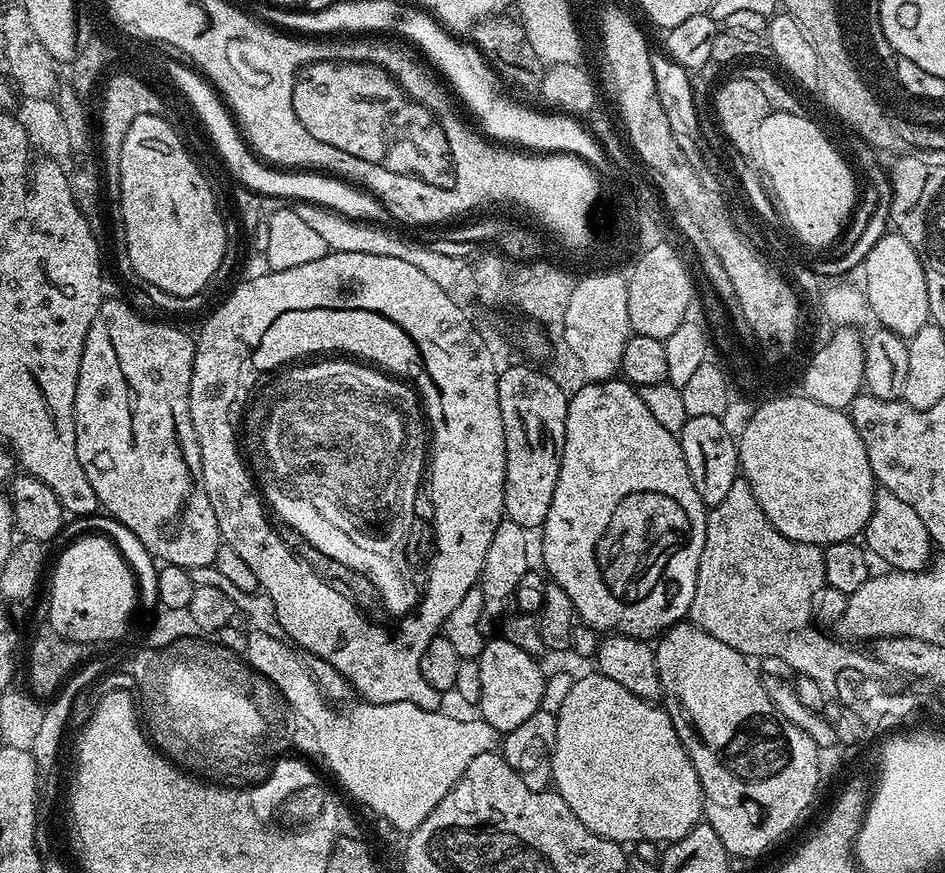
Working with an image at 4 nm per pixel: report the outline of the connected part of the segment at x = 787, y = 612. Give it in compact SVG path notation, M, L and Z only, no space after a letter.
M737 478L726 498L708 508L706 542L698 562L694 602L688 611L691 623L714 634L718 642L734 646L734 650L746 657L782 658L792 667L793 673L814 678L825 693L831 694L836 689L836 676L828 672L828 647L833 637L828 634L812 636L812 596L823 587L824 548L818 544L794 542L781 534L770 518L766 518L762 506L758 506L758 498L754 498L754 490L750 490L748 480Z

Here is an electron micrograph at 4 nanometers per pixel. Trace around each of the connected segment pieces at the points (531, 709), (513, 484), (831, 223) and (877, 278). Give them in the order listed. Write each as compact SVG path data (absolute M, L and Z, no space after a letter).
M511 638L489 639L478 659L482 674L482 698L478 705L478 716L497 734L518 730L526 718L541 711L546 672L540 669L537 657L524 649L523 643Z
M516 364L499 373L498 406L502 410L504 445L506 446L506 470L504 471L504 514L507 519L518 522L526 530L539 529L550 510L554 498L554 486L560 473L560 459L564 453L566 438L566 414L568 413L569 393L560 389L547 371L527 368Z
M769 111L766 122L756 131L754 155L766 169L766 175L772 176L774 191L781 196L780 205L788 221L796 224L805 239L832 246L856 204L857 177L830 136L808 119L807 115Z
M894 230L889 231L866 254L862 265L862 283L865 286L864 297L868 300L868 311L875 323L889 328L894 334L910 337L918 334L924 324L929 323L928 295L926 294L926 274L914 246L906 242Z

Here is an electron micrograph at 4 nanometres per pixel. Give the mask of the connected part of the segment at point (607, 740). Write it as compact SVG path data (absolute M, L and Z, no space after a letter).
M593 674L593 676L584 676L581 680L578 678L572 680L569 694L558 705L556 725L558 726L558 738L552 755L552 784L555 791L559 792L560 797L566 802L566 806L570 806L570 810L574 810L578 822L582 822L582 826L586 826L586 830L607 840L612 840L618 845L632 846L641 840L653 842L681 840L683 836L690 834L694 825L701 823L704 814L704 791L698 782L694 762L690 762L676 733L675 724L659 703L644 700L638 694L632 694L630 690L626 690L626 686L618 686L618 682L614 682L610 678Z

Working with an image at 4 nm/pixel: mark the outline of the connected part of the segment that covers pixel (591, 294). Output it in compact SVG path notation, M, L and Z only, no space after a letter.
M591 273L581 277L574 288L572 302L568 306L565 317L566 338L574 352L578 354L587 381L602 381L613 379L620 369L622 351L631 333L629 326L629 311L627 279L618 274L608 275Z

